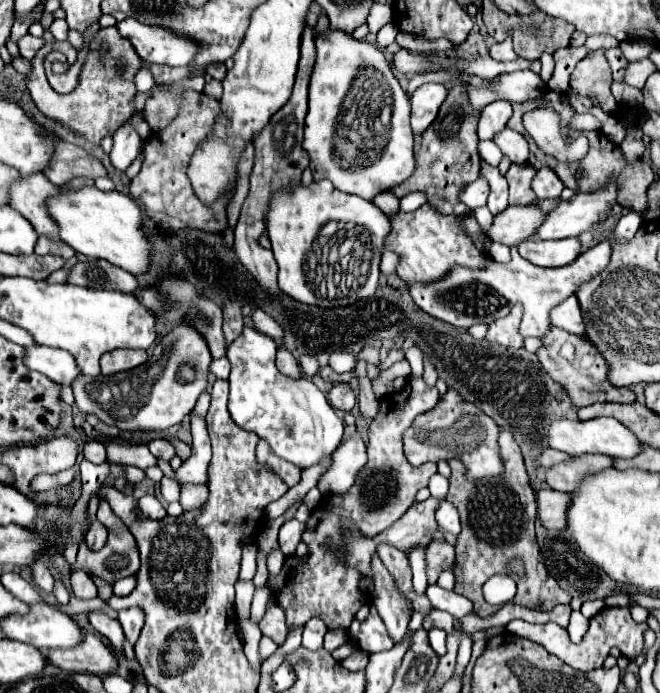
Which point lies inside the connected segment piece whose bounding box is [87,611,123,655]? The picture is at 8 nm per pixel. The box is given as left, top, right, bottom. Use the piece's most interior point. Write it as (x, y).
(109, 627)

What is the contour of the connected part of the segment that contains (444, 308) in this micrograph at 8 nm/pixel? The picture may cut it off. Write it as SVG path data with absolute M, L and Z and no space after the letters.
M601 241L593 249L585 251L577 261L565 267L557 269L543 269L527 259L523 259L515 249L513 249L513 259L511 263L493 263L487 269L467 269L467 267L455 267L451 273L435 283L429 285L411 285L411 297L413 301L429 315L447 321L459 329L467 329L477 323L489 325L493 319L501 319L509 313L509 307L515 305L517 301L523 303L525 307L525 317L522 317L520 333L526 337L543 337L551 329L549 313L555 305L565 301L567 297L575 295L579 285L591 281L595 275L599 275L611 259L613 253L613 243L611 241Z

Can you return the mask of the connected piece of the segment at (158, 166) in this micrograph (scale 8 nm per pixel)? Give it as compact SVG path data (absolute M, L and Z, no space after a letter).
M185 91L181 99L179 115L171 125L159 133L153 133L145 143L145 161L141 171L131 179L131 197L145 207L147 215L161 227L161 231L179 231L181 227L197 227L203 231L221 233L227 229L227 199L219 199L215 205L203 205L187 179L187 165L197 145L209 135L213 121L221 107L219 101L209 99L205 93Z

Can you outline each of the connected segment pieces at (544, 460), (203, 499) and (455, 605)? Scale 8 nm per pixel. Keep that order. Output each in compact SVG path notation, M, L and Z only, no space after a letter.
M547 449L541 453L541 459L537 461L539 467L551 467L553 463L557 465L557 461L567 461L571 459L567 453L561 453L561 451L555 451L555 449Z
M185 483L181 485L181 501L185 511L191 511L191 509L201 509L205 503L207 503L207 487L205 485L191 485L191 483Z
M429 585L427 597L429 597L429 601L433 603L435 609L447 611L457 619L461 619L461 617L465 617L473 611L473 603L467 601L467 597L463 597L455 591L445 591L439 585Z

